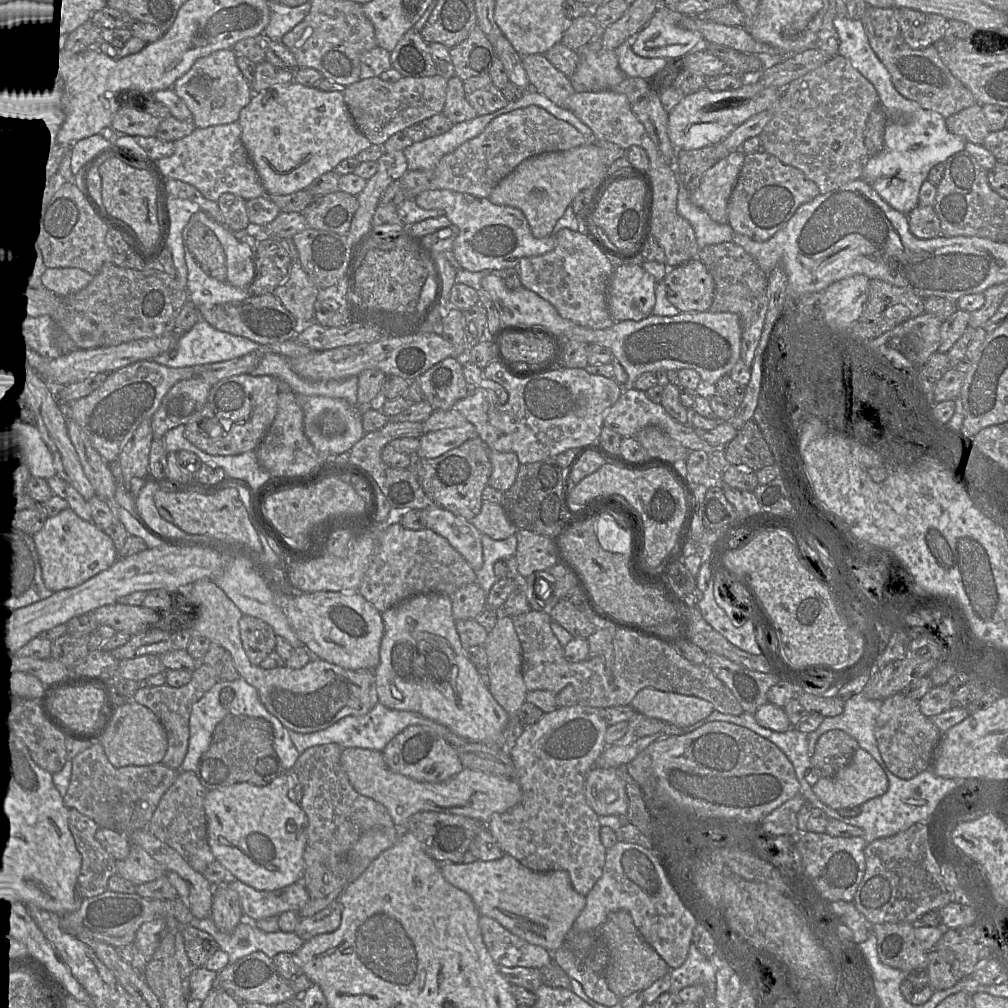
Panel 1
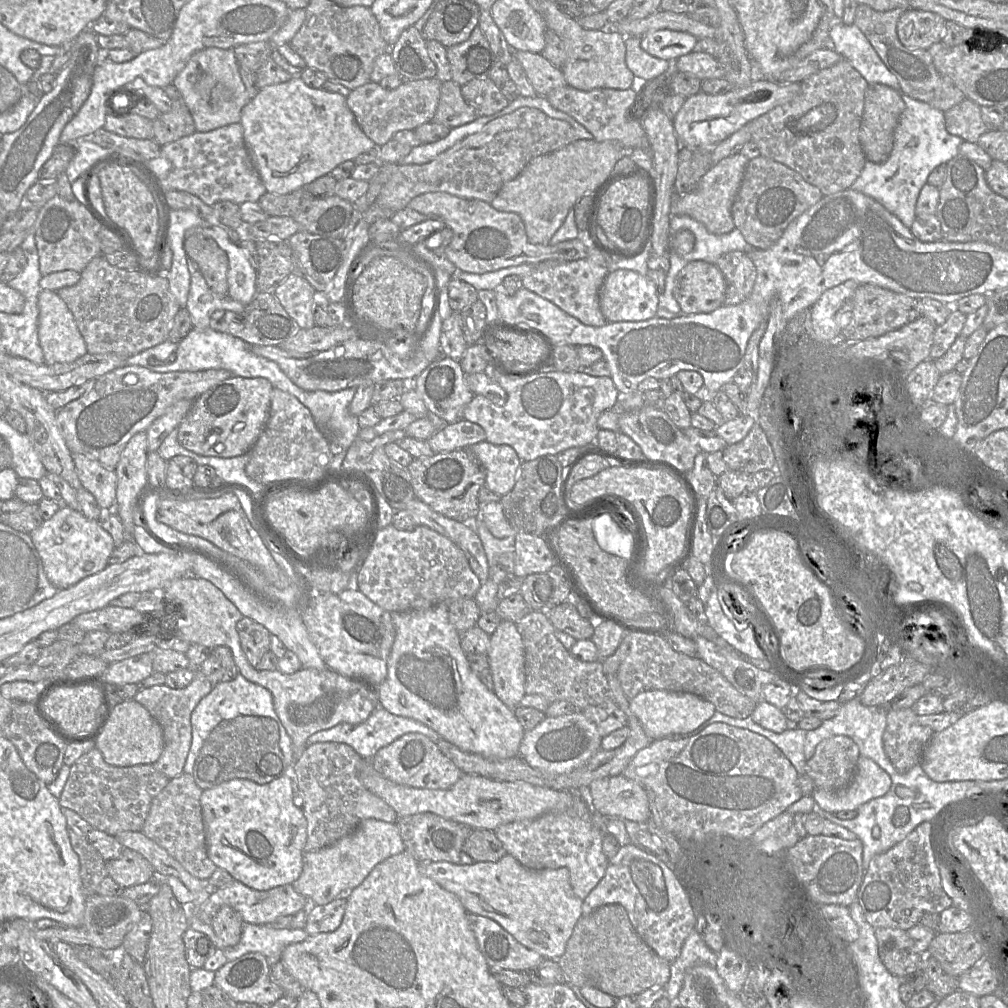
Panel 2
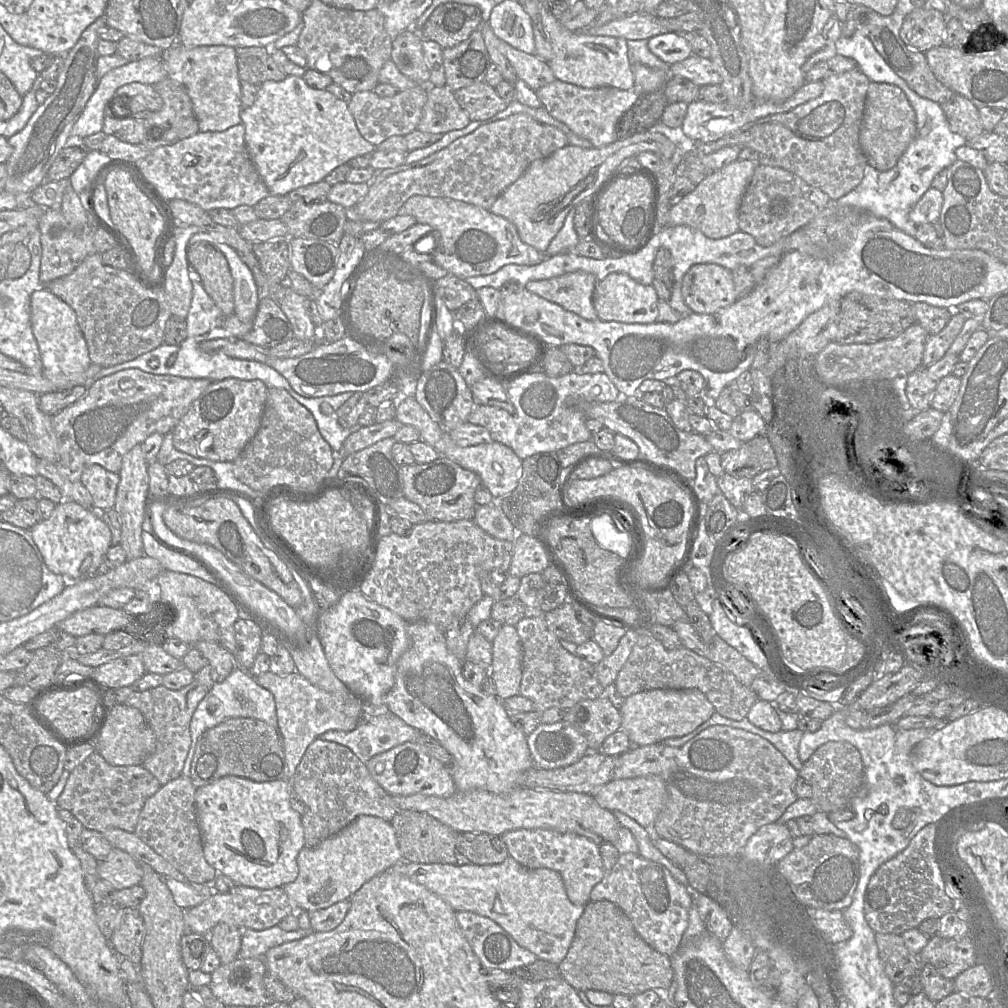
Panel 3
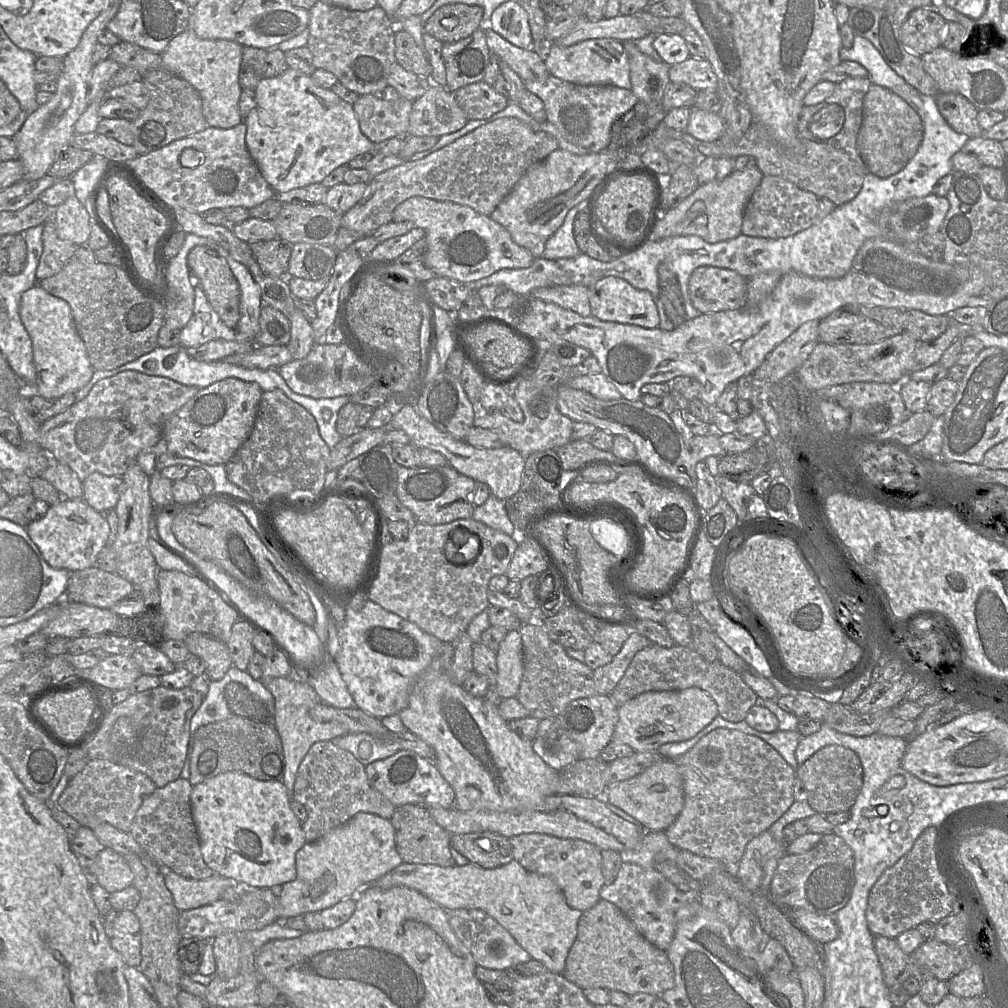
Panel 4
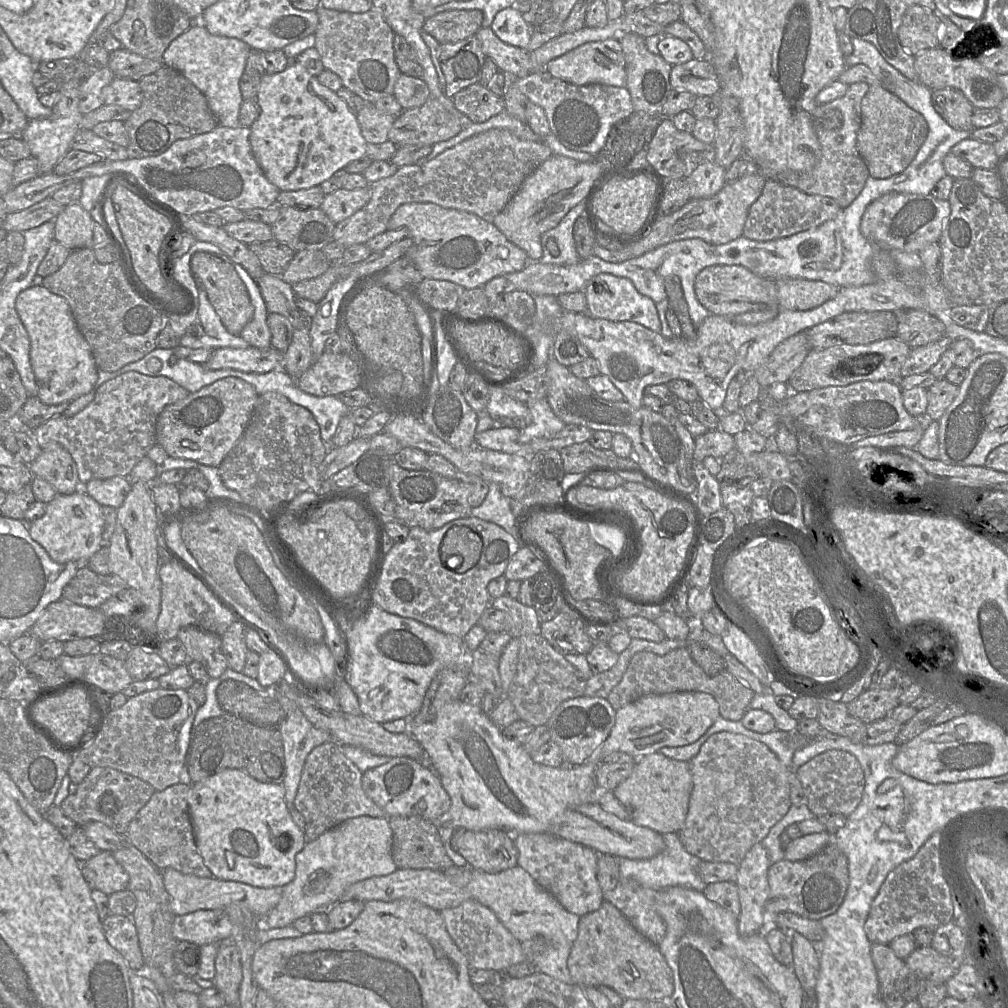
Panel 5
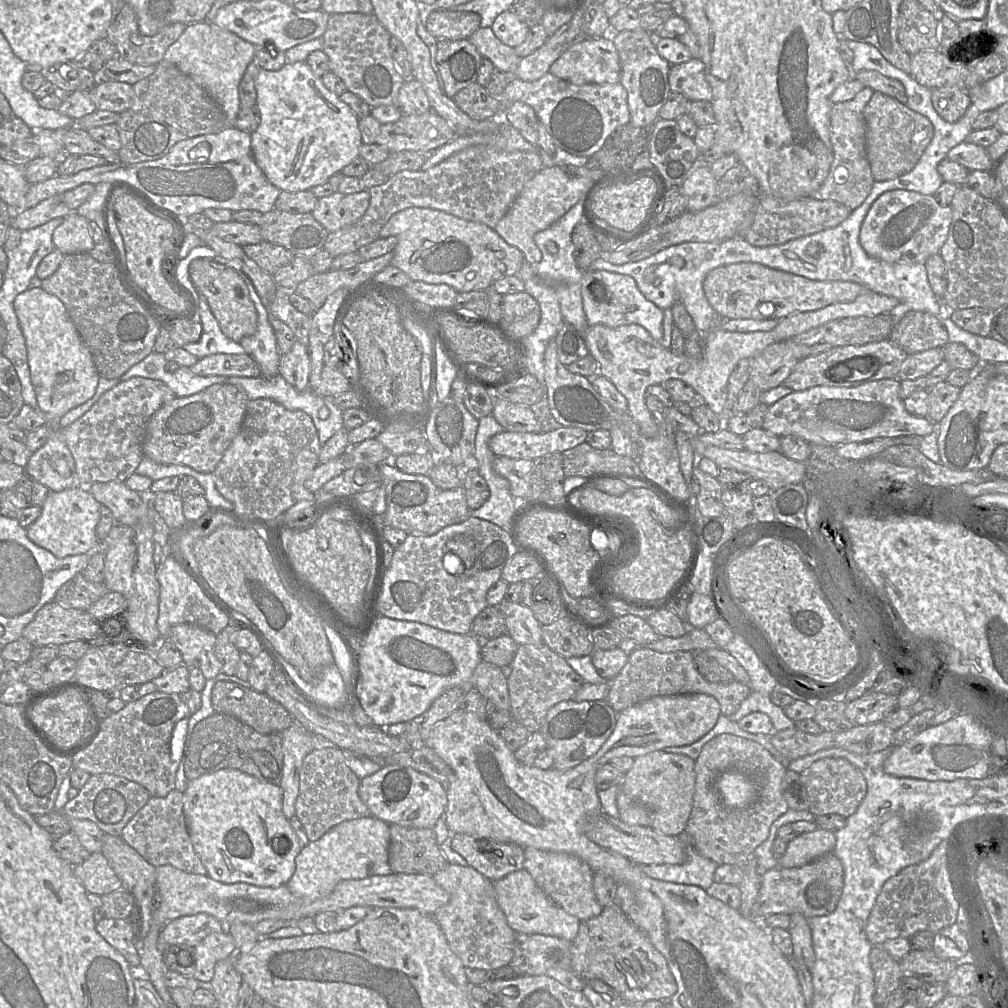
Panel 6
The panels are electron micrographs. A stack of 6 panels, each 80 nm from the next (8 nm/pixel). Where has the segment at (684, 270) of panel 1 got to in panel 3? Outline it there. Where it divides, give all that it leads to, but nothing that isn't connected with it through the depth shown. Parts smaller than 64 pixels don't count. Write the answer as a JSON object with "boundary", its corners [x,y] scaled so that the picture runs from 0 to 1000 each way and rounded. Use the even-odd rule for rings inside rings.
{"boundary":[[[688,262],[680,271],[676,291],[687,310],[704,312],[732,297],[726,269],[711,262]]]}

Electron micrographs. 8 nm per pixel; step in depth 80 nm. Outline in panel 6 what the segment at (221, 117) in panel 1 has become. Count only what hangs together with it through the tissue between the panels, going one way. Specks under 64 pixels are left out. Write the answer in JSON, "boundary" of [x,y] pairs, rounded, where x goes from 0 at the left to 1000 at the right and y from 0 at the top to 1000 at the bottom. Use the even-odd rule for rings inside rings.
{"boundary":[[[204,20],[187,24],[178,38],[167,47],[163,60],[175,64],[179,70],[199,85],[220,107],[225,123],[231,126],[238,109],[236,85],[247,63],[253,58],[254,47],[235,36],[233,33],[221,30]]]}

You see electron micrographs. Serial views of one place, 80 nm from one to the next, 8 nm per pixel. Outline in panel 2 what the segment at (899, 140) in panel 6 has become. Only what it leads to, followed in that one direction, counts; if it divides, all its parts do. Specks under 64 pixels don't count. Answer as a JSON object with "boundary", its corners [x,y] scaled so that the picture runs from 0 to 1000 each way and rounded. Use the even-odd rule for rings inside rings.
{"boundary":[[[874,83],[862,84],[857,102],[852,138],[859,160],[866,162],[877,162],[883,155],[886,148],[887,130],[893,114],[898,108],[898,102],[893,93]]]}

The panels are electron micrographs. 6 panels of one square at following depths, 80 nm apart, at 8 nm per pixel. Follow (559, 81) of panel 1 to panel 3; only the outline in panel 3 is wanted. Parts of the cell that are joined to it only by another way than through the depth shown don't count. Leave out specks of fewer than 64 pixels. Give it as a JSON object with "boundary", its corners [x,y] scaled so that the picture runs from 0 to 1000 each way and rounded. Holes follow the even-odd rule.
{"boundary":[[[499,40],[496,42],[496,51],[511,68],[513,76],[529,89],[532,90],[552,78],[545,62],[532,54],[516,51]]]}

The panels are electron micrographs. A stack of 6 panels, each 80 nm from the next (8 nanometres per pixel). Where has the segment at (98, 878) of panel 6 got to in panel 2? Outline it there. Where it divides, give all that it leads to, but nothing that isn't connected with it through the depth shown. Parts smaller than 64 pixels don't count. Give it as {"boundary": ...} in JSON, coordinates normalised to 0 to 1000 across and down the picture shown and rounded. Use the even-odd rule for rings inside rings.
{"boundary":[[[124,841],[118,851],[105,854],[106,869],[123,881],[134,879],[153,872],[152,859],[137,845]]]}

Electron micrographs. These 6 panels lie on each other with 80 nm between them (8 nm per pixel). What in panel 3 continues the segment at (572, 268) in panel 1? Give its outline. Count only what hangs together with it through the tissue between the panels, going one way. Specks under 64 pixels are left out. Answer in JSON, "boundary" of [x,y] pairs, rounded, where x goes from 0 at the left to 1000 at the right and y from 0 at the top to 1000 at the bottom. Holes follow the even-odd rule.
{"boundary":[[[574,268],[545,277],[527,278],[522,281],[521,287],[579,316],[592,317],[594,315],[588,303],[592,279],[589,272]]]}

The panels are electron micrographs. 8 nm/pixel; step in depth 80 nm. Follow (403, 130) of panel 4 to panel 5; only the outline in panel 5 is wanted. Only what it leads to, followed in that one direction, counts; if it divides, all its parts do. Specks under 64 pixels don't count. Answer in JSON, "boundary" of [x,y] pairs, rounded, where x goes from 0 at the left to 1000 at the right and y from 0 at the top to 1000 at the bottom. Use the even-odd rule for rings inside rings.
{"boundary":[[[363,102],[353,116],[363,141],[375,143],[385,139],[385,132],[395,115],[381,113],[371,103]]]}

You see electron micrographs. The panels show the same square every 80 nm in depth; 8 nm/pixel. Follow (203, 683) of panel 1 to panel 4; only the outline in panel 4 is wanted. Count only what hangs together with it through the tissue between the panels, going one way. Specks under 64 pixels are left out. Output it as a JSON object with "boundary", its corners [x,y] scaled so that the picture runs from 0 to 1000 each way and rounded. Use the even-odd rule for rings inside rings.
{"boundary":[[[163,681],[150,683],[129,690],[107,705],[100,723],[82,742],[89,754],[101,753],[127,761],[146,769],[156,780],[163,781],[179,772],[188,734],[188,716],[202,694],[202,690],[188,681],[170,684]],[[127,711],[134,720],[134,728],[129,736],[115,740],[110,736],[110,728],[115,715]]]}

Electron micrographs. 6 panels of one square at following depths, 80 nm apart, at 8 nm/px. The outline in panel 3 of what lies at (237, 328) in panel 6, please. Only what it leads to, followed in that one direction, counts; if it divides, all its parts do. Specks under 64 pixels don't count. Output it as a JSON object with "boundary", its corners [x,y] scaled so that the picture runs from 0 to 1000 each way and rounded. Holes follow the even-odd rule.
{"boundary":[[[198,238],[186,242],[186,259],[196,271],[199,281],[214,304],[226,313],[232,311],[231,276],[226,259],[211,241]]]}

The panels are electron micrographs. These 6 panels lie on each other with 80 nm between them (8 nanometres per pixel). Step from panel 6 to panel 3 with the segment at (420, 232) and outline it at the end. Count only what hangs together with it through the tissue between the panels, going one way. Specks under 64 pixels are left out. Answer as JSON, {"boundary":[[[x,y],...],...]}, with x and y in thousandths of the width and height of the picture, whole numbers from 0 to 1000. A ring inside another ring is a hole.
{"boundary":[[[409,194],[396,207],[395,213],[410,214],[414,221],[425,222],[432,229],[431,260],[456,277],[486,273],[504,262],[532,263],[542,255],[520,241],[509,221],[470,202],[439,195]]]}

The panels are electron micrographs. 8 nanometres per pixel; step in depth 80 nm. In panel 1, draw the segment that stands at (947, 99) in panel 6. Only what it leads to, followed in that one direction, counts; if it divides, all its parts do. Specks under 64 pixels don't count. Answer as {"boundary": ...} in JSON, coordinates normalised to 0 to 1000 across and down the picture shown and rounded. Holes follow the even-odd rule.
{"boundary":[[[967,102],[938,117],[939,128],[959,140],[974,143],[981,132],[980,121],[974,104]]]}

